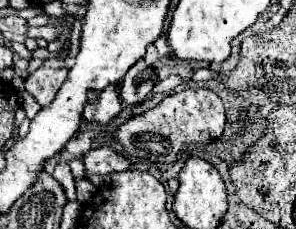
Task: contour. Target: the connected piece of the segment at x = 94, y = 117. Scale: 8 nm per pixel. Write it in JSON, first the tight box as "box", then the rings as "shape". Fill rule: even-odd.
{"box":[84,87,122,125],"shape":[[[110,87],[108,93],[100,95],[98,103],[88,103],[88,107],[84,109],[84,119],[88,123],[106,125],[120,113],[120,109],[122,109],[122,103],[118,97],[118,87]]]}

